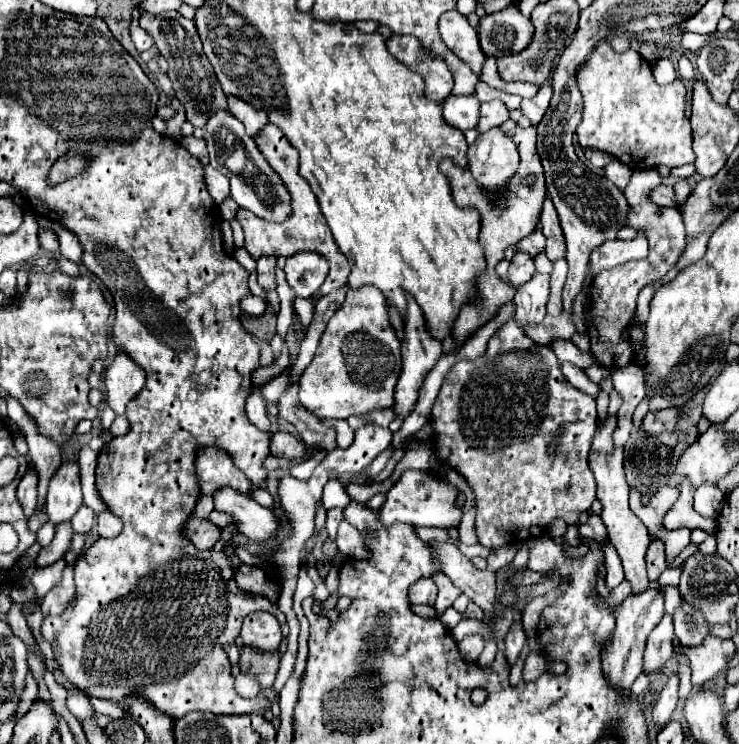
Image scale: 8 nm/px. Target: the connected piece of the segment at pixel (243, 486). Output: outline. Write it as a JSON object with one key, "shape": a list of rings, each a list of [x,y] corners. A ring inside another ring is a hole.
{"shape":[[[203,448],[197,454],[197,474],[201,492],[213,496],[217,488],[231,486],[237,492],[249,494],[253,484],[251,480],[233,464],[231,456],[221,448]]]}

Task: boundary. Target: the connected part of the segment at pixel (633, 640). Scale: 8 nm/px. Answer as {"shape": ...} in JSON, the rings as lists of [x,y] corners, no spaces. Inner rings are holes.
{"shape":[[[649,588],[643,594],[629,596],[619,606],[619,610],[615,612],[615,618],[617,618],[615,634],[603,648],[603,670],[607,672],[609,684],[613,688],[627,692],[631,688],[631,684],[637,680],[637,676],[641,674],[641,666],[643,666],[643,652],[645,652],[647,636],[655,628],[655,624],[659,624],[663,614],[665,614],[665,608],[663,608],[661,588]]]}

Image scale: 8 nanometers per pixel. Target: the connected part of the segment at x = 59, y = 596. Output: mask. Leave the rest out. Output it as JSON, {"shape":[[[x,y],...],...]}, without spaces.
{"shape":[[[65,566],[63,580],[55,588],[51,588],[51,592],[47,592],[43,602],[41,602],[43,616],[57,616],[59,612],[63,612],[71,604],[73,596],[75,596],[73,566]]]}

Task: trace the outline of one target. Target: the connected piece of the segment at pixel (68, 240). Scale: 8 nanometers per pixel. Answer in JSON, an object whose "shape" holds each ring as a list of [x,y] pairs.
{"shape":[[[55,222],[55,224],[53,224],[53,230],[55,230],[55,234],[59,236],[61,254],[63,254],[67,260],[71,260],[71,262],[81,264],[83,248],[81,248],[81,244],[79,244],[79,238],[77,238],[71,230],[67,230],[65,226],[61,226],[59,222]]]}

